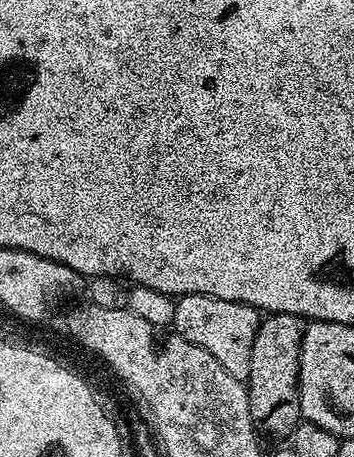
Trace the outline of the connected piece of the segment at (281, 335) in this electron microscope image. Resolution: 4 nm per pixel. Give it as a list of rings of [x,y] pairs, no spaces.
[[[270,313],[262,316],[261,326],[255,335],[255,347],[251,347],[251,371],[247,388],[249,410],[253,424],[262,434],[269,437],[292,438],[294,429],[302,424],[301,416],[301,340],[305,334],[306,322],[295,315]]]

